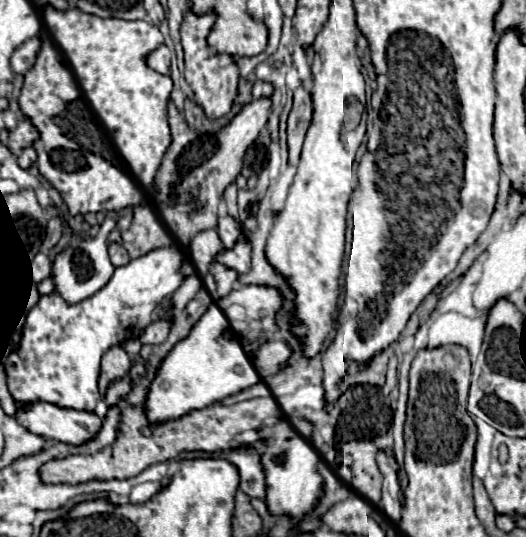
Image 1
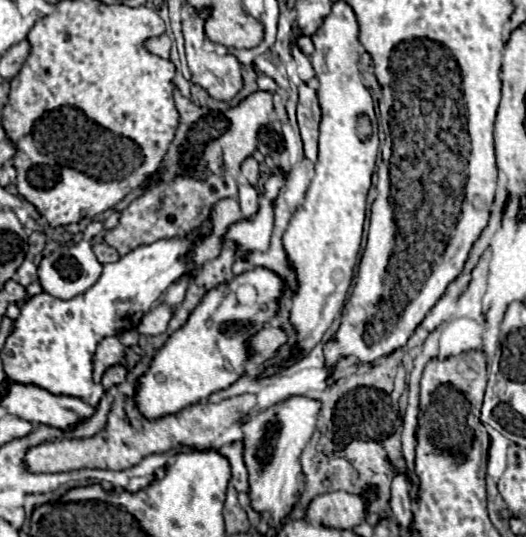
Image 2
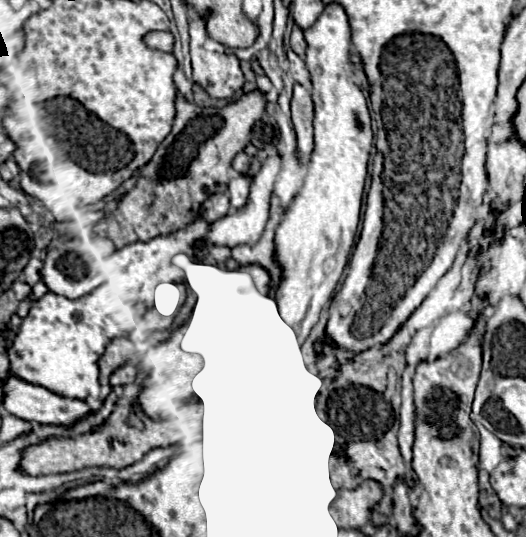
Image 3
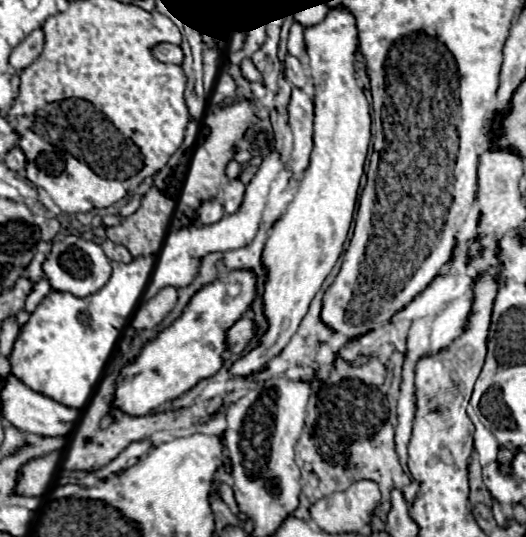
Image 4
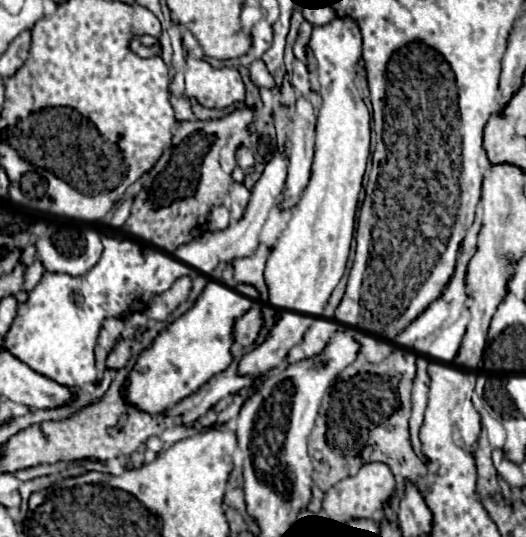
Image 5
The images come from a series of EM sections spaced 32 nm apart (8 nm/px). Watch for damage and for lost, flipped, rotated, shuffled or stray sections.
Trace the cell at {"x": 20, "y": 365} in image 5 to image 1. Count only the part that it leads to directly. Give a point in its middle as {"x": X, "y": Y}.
{"x": 47, "y": 421}

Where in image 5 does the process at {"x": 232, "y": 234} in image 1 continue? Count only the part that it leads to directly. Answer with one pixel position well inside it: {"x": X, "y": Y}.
{"x": 240, "y": 194}

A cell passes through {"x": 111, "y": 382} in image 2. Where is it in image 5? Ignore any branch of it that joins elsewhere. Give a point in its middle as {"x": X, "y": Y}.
{"x": 120, "y": 358}

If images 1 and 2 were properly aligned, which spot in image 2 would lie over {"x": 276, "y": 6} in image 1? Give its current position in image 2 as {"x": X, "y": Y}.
{"x": 275, "y": 0}

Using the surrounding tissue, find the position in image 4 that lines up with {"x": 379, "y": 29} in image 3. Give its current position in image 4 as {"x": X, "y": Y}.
{"x": 386, "y": 30}

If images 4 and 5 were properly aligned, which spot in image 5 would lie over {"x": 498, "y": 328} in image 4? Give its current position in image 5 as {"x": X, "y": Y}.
{"x": 493, "y": 352}

